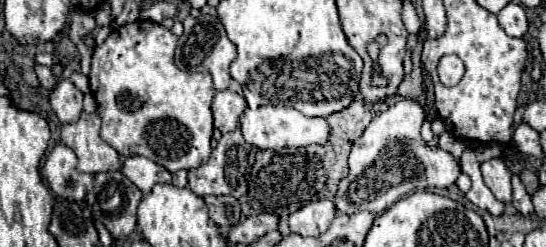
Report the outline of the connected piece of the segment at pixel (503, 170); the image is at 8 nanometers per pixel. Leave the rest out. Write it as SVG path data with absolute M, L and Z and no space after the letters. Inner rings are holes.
M490 159L488 163L480 165L482 177L486 187L494 193L494 197L502 203L512 201L512 185L510 185L510 171L502 159Z

